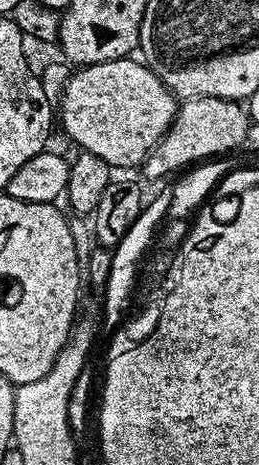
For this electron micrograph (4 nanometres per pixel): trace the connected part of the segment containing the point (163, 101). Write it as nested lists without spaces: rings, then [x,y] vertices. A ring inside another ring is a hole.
[[[129,57],[80,67],[71,76],[58,106],[59,120],[61,117],[64,121],[64,129],[77,143],[77,148],[102,157],[102,161],[106,161],[113,169],[132,167],[135,163],[136,166],[143,164],[148,152],[171,127],[178,110],[176,96],[164,86],[163,81],[143,62],[135,63],[134,60],[135,58]]]

